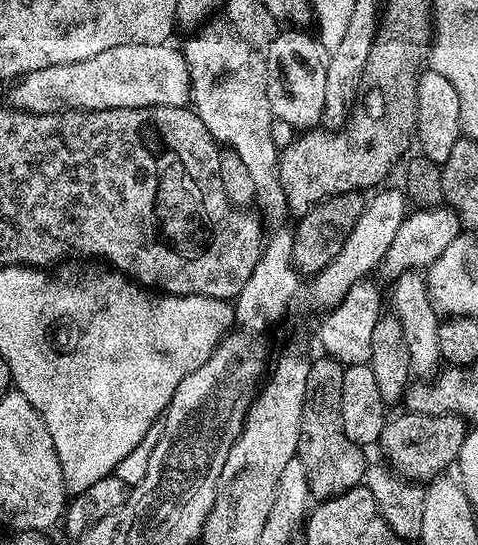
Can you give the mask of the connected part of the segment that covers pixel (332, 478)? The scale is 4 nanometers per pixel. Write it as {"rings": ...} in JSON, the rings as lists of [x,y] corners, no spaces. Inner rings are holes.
{"rings":[[[329,357],[321,358],[315,358],[310,364],[296,456],[304,465],[311,496],[318,501],[331,499],[359,486],[365,480],[368,466],[367,452],[348,441],[348,437],[344,437],[344,427],[340,425],[340,381],[343,364]]]}

